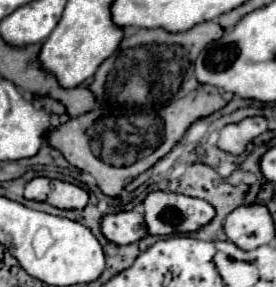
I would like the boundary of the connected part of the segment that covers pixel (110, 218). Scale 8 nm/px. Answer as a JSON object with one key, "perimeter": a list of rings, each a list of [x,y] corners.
{"perimeter":[[[138,212],[108,214],[100,220],[100,228],[102,234],[114,244],[132,244],[146,236],[146,226]]]}

